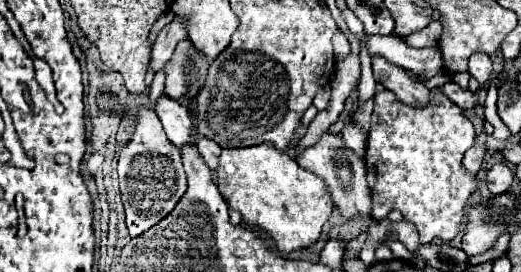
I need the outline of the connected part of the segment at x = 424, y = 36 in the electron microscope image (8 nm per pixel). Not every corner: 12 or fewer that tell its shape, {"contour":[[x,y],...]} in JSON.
{"contour":[[431,22],[405,42],[413,48],[437,46],[443,26]]}

